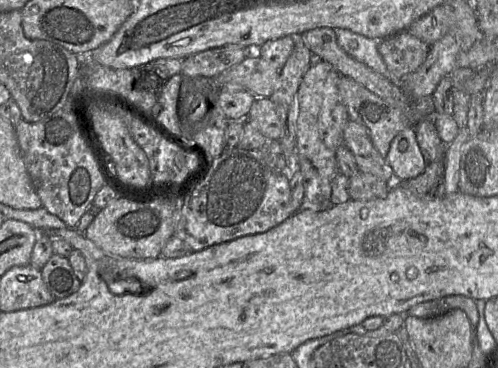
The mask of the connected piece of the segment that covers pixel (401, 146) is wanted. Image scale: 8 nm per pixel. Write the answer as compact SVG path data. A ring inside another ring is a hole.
M413 126L406 127L392 140L385 161L393 172L394 183L416 178L418 172L420 174L425 170L427 162L419 148Z

